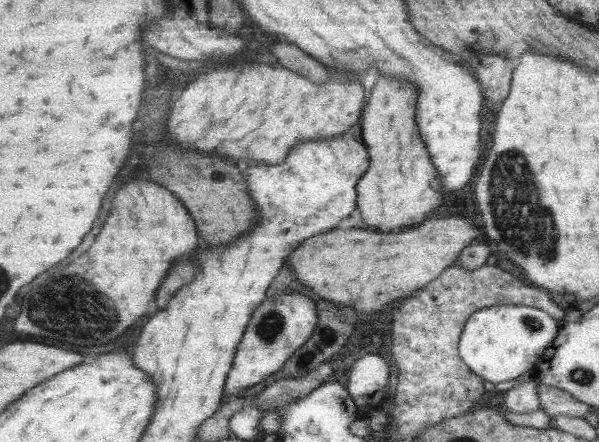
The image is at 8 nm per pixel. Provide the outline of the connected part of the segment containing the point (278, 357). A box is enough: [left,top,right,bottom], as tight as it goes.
[225,293,318,397]

